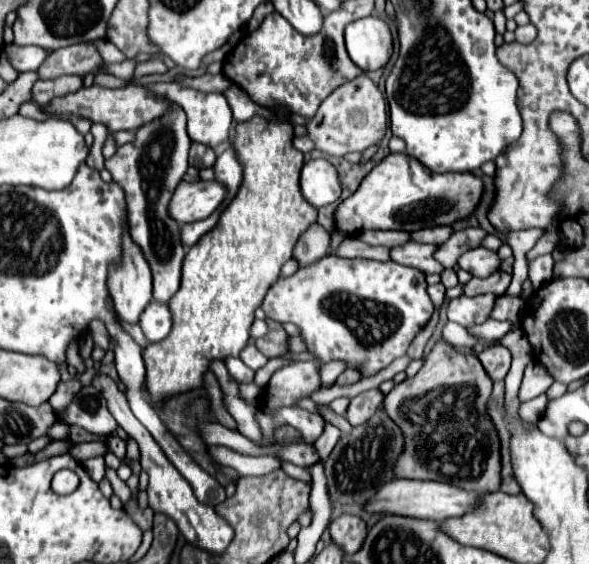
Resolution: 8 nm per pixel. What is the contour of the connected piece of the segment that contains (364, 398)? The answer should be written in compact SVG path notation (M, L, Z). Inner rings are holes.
M370 389L370 391L364 391L364 393L358 393L350 405L348 405L348 411L346 411L346 419L356 427L356 425L362 425L366 423L378 409L380 405L384 403L384 395L380 393L380 389Z

